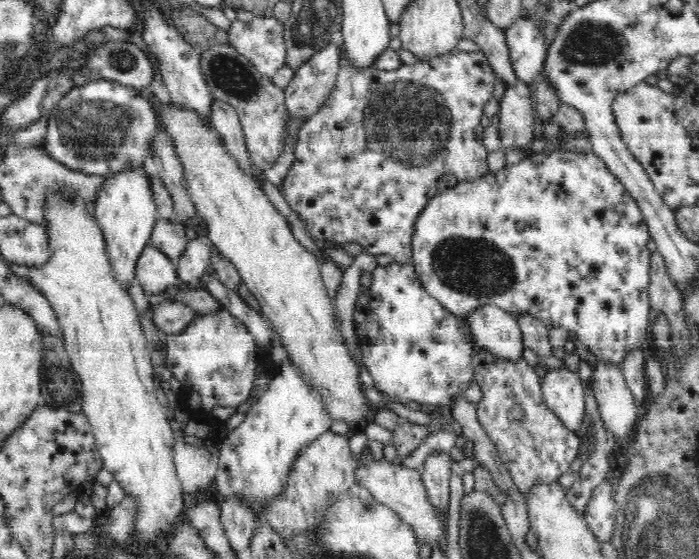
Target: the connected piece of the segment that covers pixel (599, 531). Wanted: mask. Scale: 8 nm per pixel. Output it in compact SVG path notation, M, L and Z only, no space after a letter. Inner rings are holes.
M603 482L593 491L590 504L581 512L590 530L601 542L609 542L614 534L616 504L613 496L616 485Z

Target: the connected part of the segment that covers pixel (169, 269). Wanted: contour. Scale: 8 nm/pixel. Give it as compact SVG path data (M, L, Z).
M150 244L144 247L137 260L135 278L145 294L152 298L179 284L177 265L168 258L168 255Z

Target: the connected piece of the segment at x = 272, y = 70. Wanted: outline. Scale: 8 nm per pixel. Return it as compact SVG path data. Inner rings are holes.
M254 17L251 22L232 22L228 42L260 71L272 78L285 66L287 46L284 44L284 24L268 17Z

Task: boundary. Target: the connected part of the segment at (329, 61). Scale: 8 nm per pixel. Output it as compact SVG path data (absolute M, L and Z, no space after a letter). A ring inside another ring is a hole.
M333 41L296 70L294 78L290 80L290 84L283 90L288 118L304 118L306 120L325 103L329 94L335 89L339 63L340 45L338 45L338 42Z

